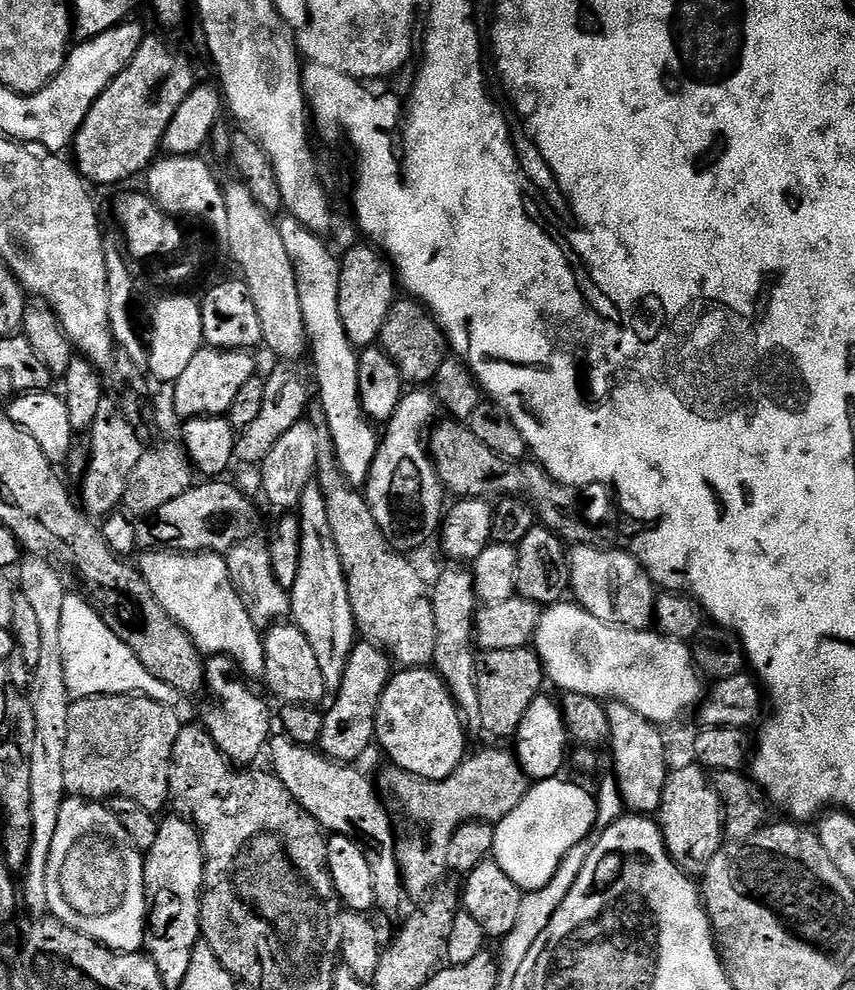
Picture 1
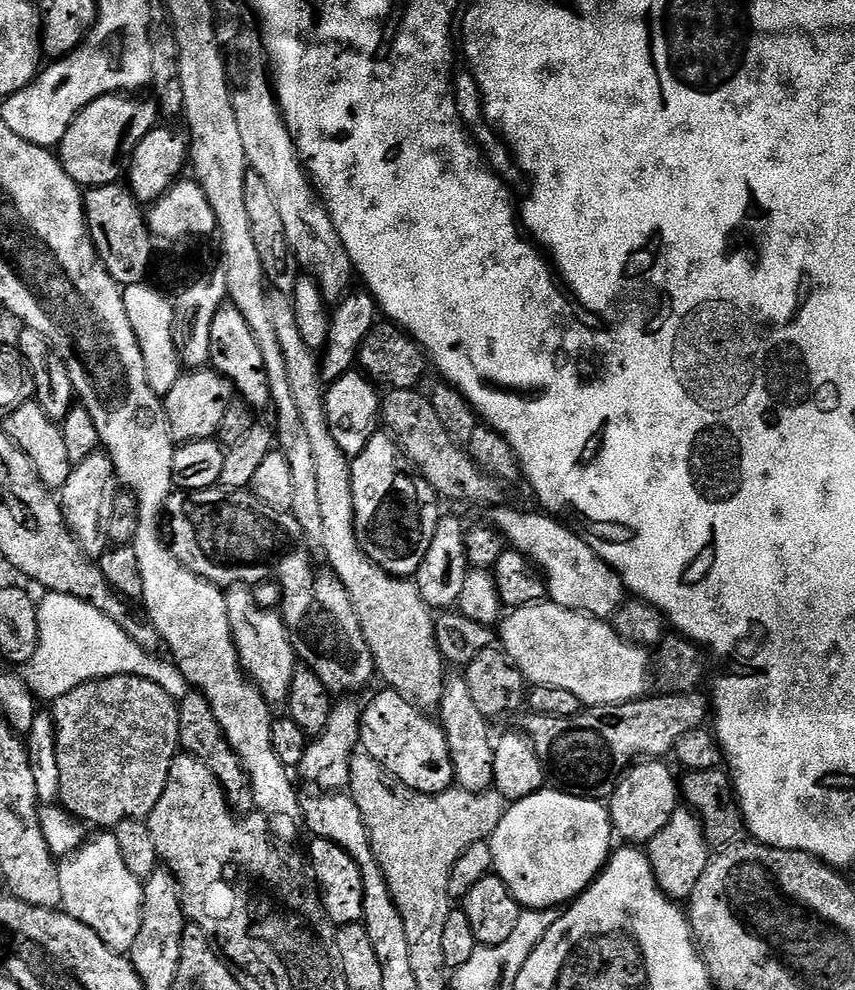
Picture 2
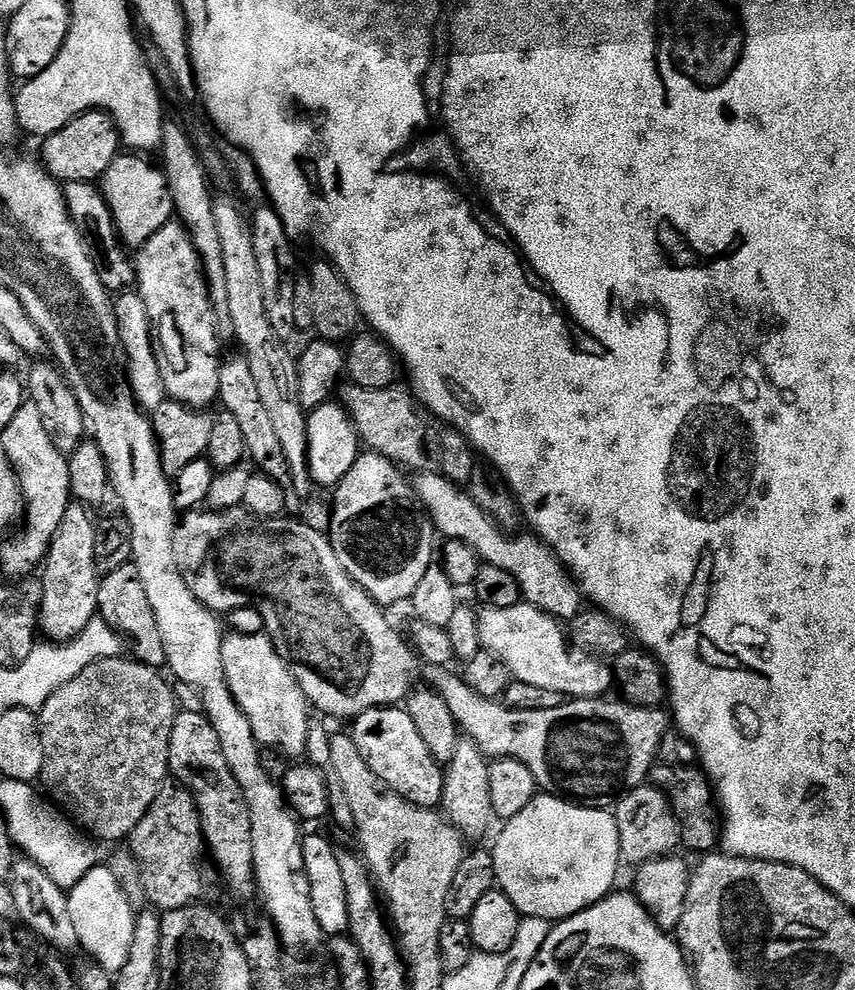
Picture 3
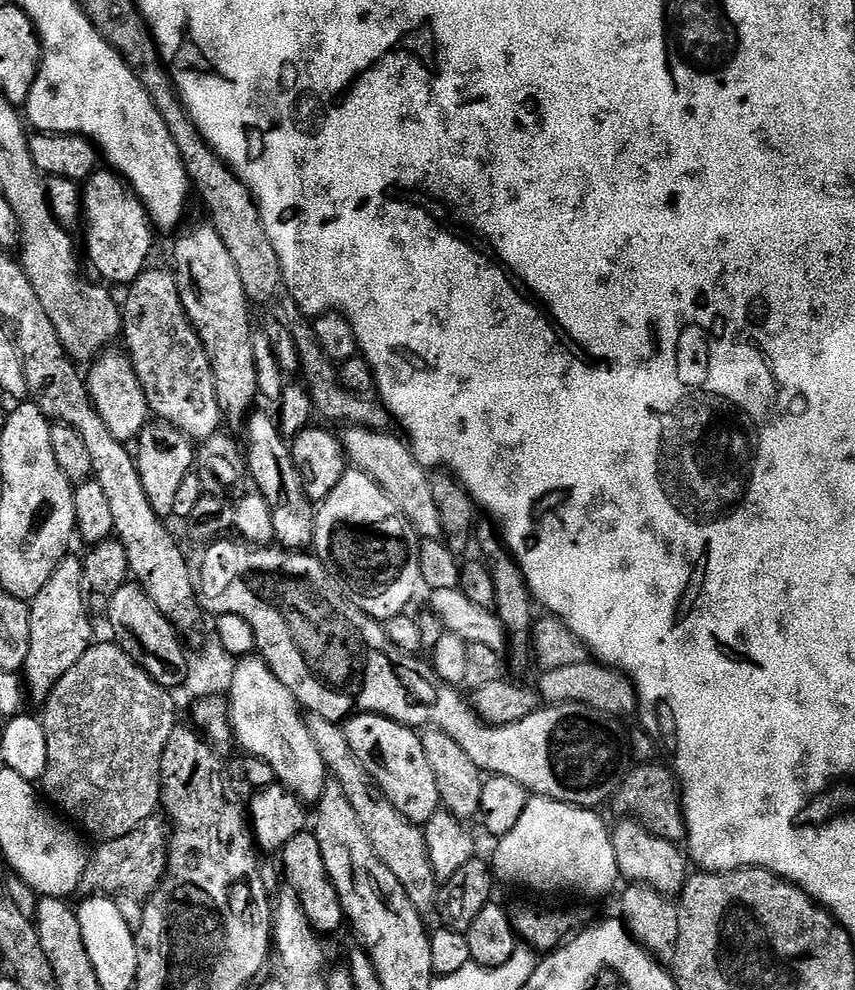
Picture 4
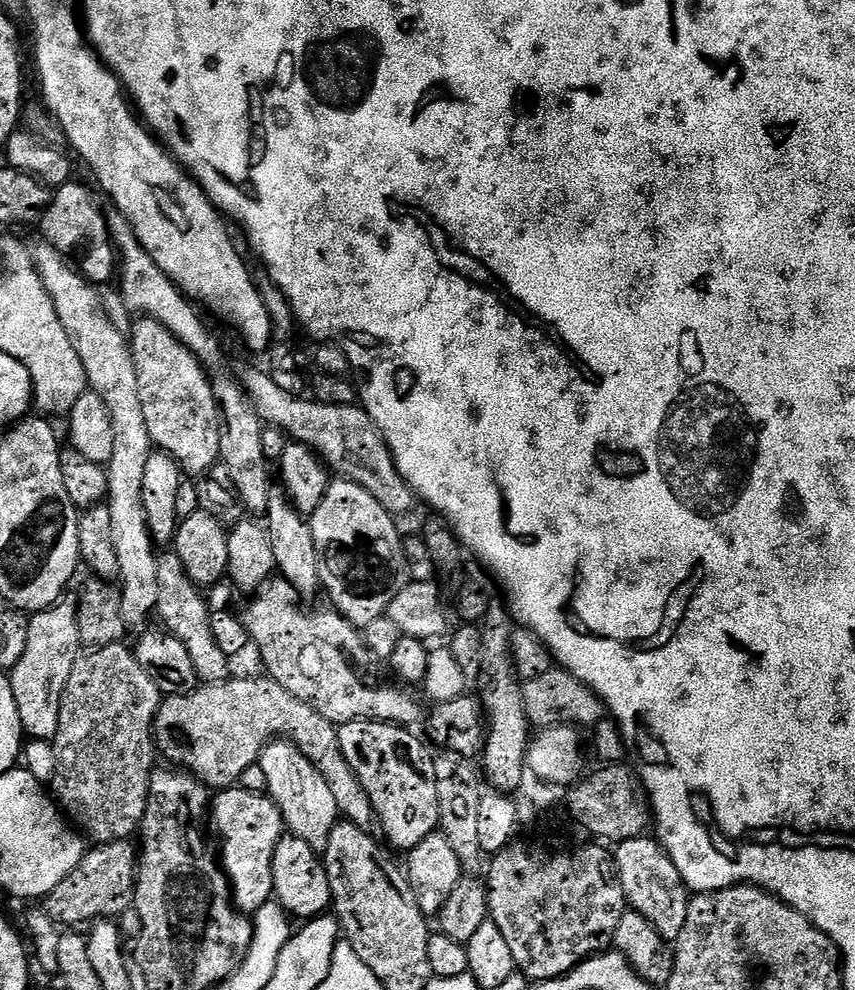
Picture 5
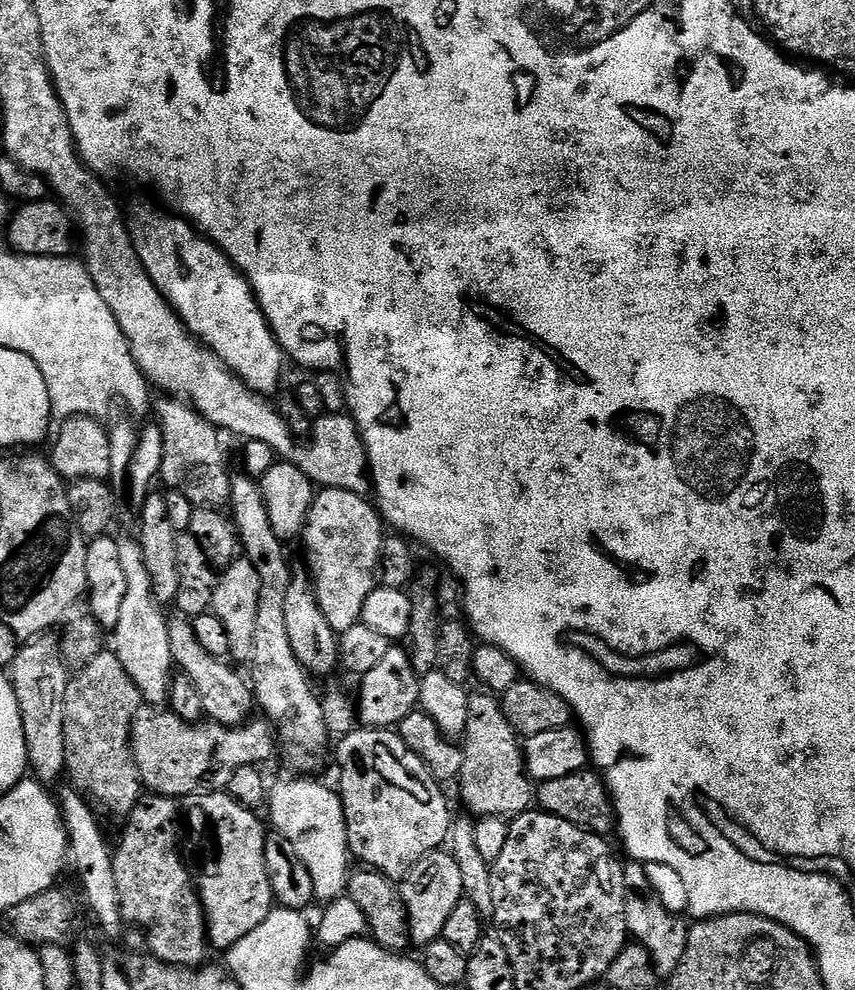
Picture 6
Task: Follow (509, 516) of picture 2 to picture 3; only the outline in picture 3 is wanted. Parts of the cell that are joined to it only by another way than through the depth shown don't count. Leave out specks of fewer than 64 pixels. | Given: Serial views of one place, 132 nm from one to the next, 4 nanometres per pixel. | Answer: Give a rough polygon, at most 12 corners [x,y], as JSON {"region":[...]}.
{"region":[[439,471],[416,495],[444,540],[514,574],[529,604],[571,622],[580,585],[535,534],[499,528]]}

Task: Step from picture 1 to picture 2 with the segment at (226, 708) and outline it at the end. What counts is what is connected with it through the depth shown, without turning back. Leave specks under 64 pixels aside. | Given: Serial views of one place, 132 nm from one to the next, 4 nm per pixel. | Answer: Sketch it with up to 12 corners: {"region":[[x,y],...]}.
{"region":[[203,694],[178,701],[181,749],[222,786],[237,814],[255,809],[238,754]]}

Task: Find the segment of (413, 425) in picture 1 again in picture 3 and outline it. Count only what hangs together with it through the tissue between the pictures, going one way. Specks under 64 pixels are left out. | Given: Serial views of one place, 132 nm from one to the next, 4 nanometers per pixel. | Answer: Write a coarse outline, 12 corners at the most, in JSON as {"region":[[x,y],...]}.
{"region":[[361,451],[328,541],[381,606],[411,601],[437,530],[393,460]]}

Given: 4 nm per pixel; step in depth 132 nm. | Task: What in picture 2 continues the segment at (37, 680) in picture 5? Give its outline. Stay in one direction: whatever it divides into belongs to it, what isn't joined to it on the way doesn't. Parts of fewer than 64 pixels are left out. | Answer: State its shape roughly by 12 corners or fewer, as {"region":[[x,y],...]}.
{"region":[[95,452],[58,489],[64,520],[88,556],[110,547],[118,481]]}

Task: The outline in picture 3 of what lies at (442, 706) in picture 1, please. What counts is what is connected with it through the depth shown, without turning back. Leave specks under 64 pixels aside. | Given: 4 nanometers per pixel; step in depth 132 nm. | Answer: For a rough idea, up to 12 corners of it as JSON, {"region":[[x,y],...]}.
{"region":[[403,707],[355,717],[370,770],[414,806],[436,808],[445,769]]}

